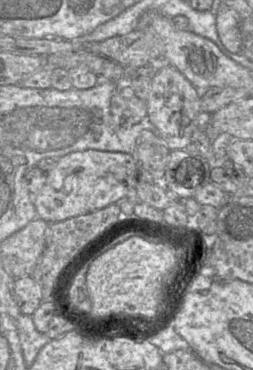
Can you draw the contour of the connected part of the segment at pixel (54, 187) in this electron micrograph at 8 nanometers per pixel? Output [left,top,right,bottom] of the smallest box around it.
[27,149,138,223]

